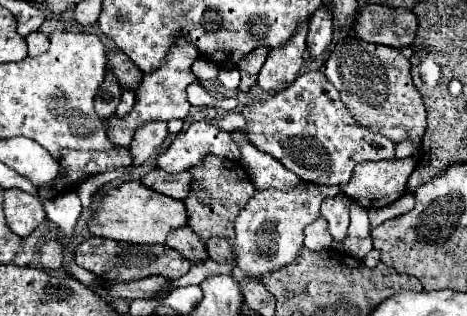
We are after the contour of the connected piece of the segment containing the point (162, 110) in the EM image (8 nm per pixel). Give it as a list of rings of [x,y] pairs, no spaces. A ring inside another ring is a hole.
[[[178,36],[176,42],[172,44],[172,48],[168,50],[168,56],[164,58],[164,62],[154,70],[154,72],[146,72],[142,76],[140,86],[136,88],[136,102],[132,106],[132,110],[124,116],[112,116],[106,120],[106,134],[110,138],[110,142],[114,146],[128,146],[132,142],[134,130],[144,124],[144,122],[152,122],[152,120],[174,120],[174,118],[186,118],[188,116],[188,100],[186,100],[186,86],[195,81],[195,75],[192,72],[192,62],[196,60],[196,46],[194,42],[188,42],[184,36]]]

